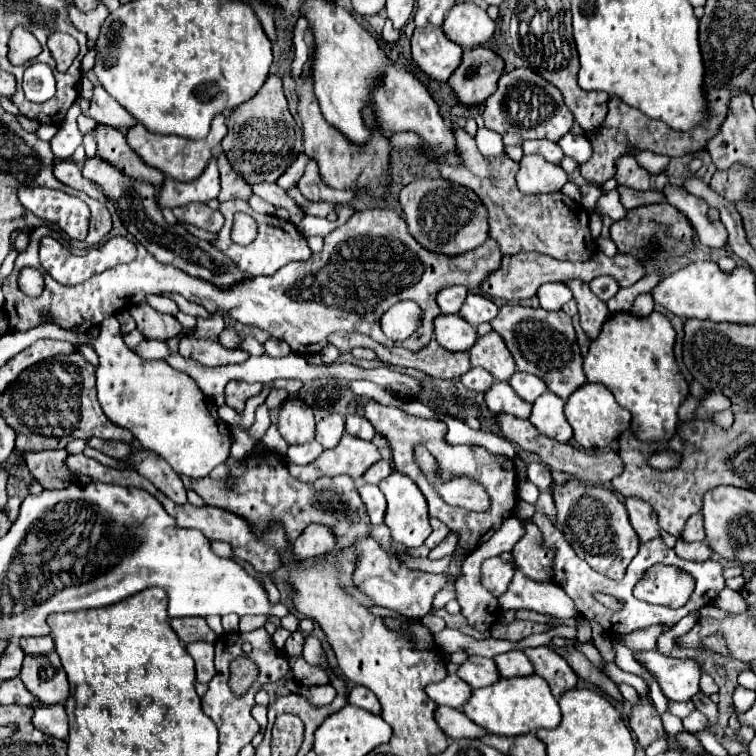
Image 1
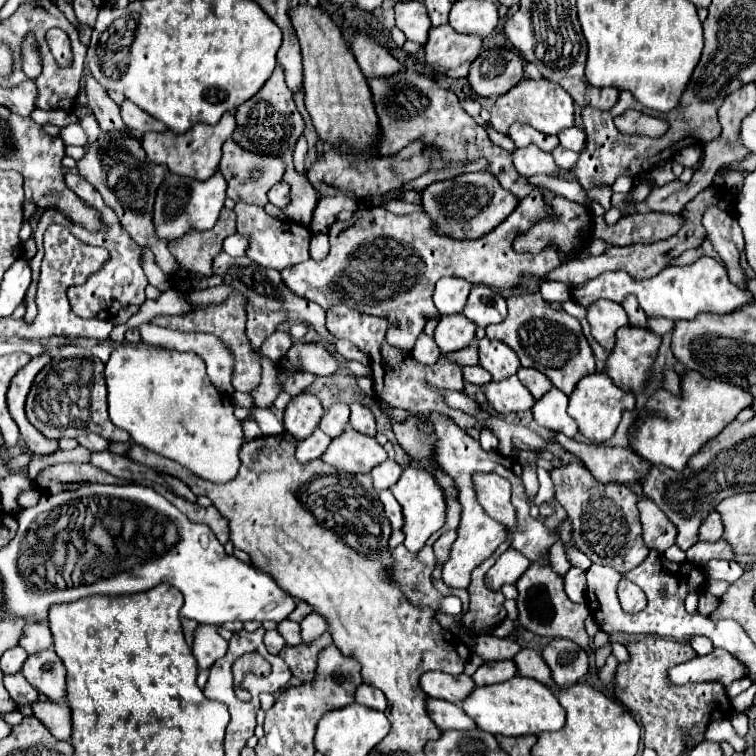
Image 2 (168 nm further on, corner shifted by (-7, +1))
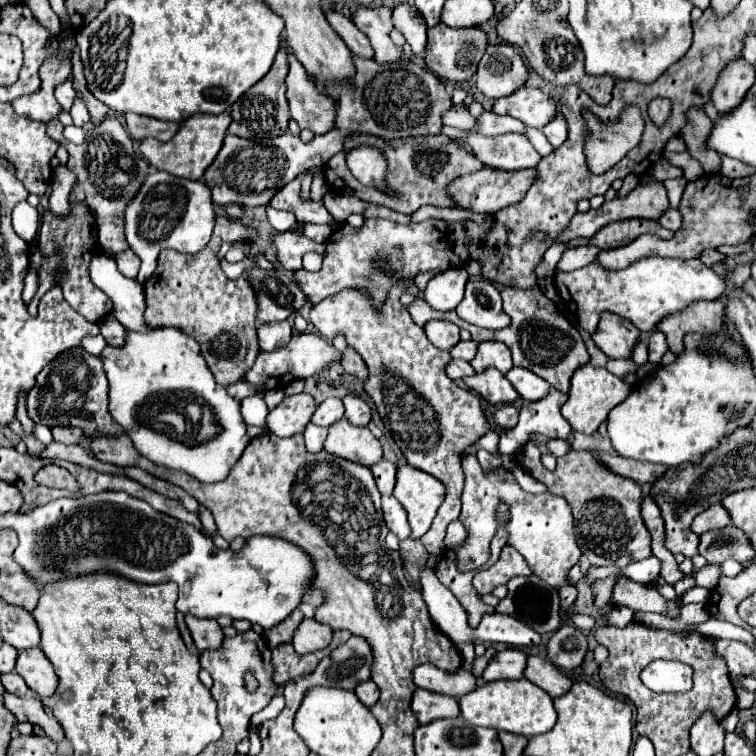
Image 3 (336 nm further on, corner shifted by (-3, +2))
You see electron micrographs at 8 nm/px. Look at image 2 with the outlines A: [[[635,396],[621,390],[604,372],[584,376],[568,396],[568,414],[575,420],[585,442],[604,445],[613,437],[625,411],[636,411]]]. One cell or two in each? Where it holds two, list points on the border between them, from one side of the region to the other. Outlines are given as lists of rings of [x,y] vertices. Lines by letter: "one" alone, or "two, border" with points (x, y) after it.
A: one

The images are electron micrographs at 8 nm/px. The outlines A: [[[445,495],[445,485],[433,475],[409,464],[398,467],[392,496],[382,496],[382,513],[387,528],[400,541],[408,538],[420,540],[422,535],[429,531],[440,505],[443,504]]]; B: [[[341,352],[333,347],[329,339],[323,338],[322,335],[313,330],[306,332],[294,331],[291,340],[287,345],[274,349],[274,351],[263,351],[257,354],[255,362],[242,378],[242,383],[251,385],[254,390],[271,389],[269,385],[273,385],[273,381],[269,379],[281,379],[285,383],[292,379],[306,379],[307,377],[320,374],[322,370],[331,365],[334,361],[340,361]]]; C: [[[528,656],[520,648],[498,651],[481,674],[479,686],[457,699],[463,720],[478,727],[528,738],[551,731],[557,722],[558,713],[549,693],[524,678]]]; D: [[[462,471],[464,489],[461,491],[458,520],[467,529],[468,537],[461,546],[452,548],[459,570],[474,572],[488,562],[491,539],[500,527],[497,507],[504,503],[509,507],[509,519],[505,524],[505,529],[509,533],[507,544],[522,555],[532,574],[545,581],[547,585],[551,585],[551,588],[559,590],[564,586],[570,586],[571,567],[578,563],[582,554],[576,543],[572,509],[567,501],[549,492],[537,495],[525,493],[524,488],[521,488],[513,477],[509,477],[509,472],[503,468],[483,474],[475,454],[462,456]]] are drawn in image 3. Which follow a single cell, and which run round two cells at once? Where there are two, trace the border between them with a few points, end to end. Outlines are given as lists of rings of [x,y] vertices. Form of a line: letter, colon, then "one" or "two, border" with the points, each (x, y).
A: two, border (392, 496), (405, 511), (410, 529), (410, 537)
B: one
C: two, border (523, 678), (502, 679), (481, 681)
D: one

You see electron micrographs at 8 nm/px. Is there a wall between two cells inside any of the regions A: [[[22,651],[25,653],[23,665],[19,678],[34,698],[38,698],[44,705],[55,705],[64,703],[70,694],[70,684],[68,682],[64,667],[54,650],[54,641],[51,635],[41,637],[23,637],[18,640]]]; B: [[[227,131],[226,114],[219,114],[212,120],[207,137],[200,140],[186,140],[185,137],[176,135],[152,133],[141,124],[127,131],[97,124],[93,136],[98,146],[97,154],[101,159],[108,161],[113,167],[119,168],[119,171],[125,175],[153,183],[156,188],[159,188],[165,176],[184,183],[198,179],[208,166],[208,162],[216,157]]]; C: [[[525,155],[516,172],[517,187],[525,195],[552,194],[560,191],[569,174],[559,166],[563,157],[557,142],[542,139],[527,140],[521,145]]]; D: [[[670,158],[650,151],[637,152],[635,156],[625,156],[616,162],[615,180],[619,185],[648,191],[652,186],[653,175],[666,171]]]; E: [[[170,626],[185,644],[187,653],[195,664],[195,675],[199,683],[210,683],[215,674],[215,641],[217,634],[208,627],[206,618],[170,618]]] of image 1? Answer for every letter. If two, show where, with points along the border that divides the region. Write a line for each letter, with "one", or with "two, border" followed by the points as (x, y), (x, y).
A: two, border (53, 650), (41, 654), (25, 654)
B: two, border (126, 131), (126, 143), (147, 164), (155, 167), (165, 175)
C: two, border (525, 155), (537, 153), (549, 162), (554, 162), (558, 165)
D: two, border (635, 156), (635, 160), (652, 175)
E: two, border (214, 644), (203, 640), (196, 640), (186, 645)

